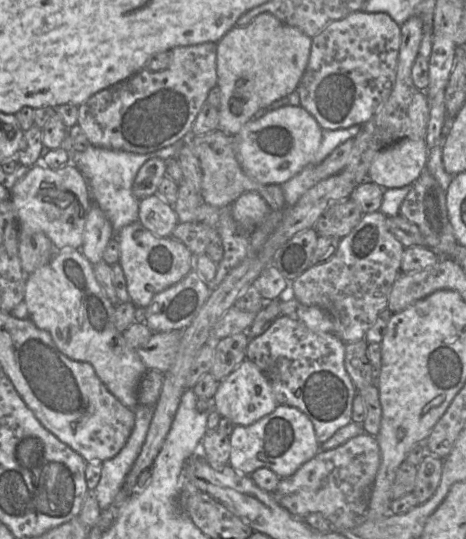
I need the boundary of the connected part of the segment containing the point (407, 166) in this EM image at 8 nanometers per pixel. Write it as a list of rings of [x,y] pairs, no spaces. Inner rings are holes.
[[[402,139],[376,155],[368,179],[383,188],[413,185],[425,170],[427,161],[428,147],[424,139]]]

